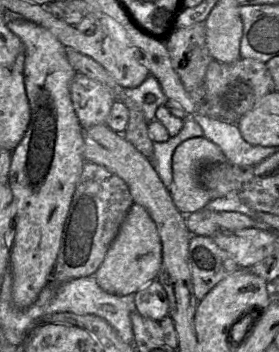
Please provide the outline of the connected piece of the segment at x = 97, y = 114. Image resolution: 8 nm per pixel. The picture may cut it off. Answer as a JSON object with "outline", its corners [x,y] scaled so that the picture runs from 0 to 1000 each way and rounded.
{"outline":[[[272,207],[251,239],[265,315],[297,366],[380,352],[412,281],[358,233]]]}

